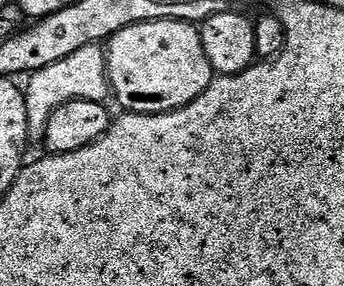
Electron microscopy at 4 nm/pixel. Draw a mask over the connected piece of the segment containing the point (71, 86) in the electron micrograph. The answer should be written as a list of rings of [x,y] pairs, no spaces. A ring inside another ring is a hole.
[[[104,46],[81,47],[81,51],[73,51],[73,55],[61,59],[61,63],[53,63],[41,71],[30,74],[26,81],[23,98],[27,112],[27,132],[32,142],[39,143],[42,142],[53,111],[61,107],[61,103],[69,103],[73,99],[101,102],[108,100],[107,55]]]

